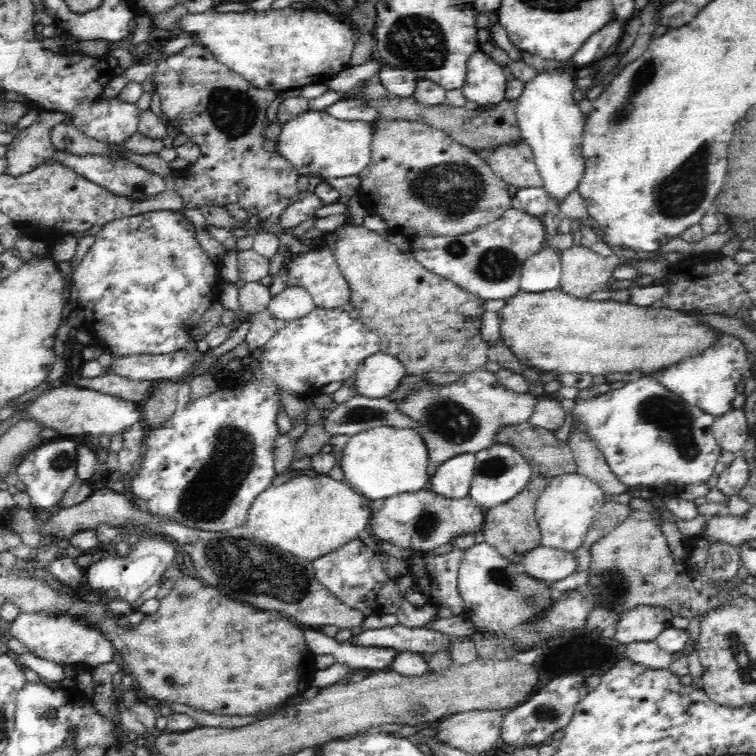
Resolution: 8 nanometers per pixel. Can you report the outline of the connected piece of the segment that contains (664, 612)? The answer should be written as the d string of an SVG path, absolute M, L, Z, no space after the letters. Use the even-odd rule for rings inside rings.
M636 607L630 611L623 612L620 615L619 622L616 624L616 632L614 638L622 644L632 644L635 642L647 643L656 640L660 632L664 632L666 628L672 628L672 619L674 614L667 608L656 607Z

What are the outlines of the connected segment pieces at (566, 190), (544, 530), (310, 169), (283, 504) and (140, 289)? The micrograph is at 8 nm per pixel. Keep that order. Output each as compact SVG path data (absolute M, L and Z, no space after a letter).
M554 68L552 72L538 72L536 78L524 84L524 90L516 102L516 118L522 139L529 144L535 156L537 170L541 180L544 182L543 188L549 196L556 198L558 202L566 200L572 192L579 188L583 180L584 155L583 155L583 132L586 120L582 117L582 111L578 107L578 101L574 100L572 93L576 88L576 73L566 72L561 68Z
M562 473L548 480L547 487L541 492L535 504L535 518L541 532L540 545L548 548L556 548L564 552L575 552L583 546L584 539L591 529L592 522L599 514L602 505L605 503L605 492L591 477L580 473Z
M306 111L292 117L288 122L281 125L278 135L278 146L275 154L280 154L286 159L292 168L296 169L301 176L321 176L322 178L344 178L356 176L368 166L372 154L372 127L370 122L361 120L340 120L328 114L326 111Z
M301 475L278 486L270 485L256 496L250 505L245 526L257 539L304 560L315 561L329 552L334 552L343 544L359 538L360 532L368 528L371 522L372 501L351 485L347 485L344 480L338 481L329 475Z
M173 209L155 210L133 214L132 216L117 217L116 220L108 221L102 225L101 230L95 235L95 240L91 244L86 256L73 271L73 282L78 288L79 305L84 312L82 331L88 331L94 336L95 346L102 346L112 350L117 356L132 355L170 355L179 351L190 341L190 330L193 325L200 320L200 317L212 303L218 301L217 294L220 289L221 278L219 268L214 266L214 262L208 258L206 251L196 242L196 230L194 224L180 211Z

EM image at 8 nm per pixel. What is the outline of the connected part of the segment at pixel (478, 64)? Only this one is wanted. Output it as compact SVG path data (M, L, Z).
M478 48L475 55L468 59L466 84L462 90L469 106L498 107L507 98L503 66Z

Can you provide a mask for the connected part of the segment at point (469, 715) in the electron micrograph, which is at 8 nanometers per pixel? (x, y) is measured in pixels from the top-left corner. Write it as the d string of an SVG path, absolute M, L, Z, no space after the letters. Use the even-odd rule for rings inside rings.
M473 709L444 717L432 723L436 738L444 744L479 754L490 750L501 737L506 710Z

